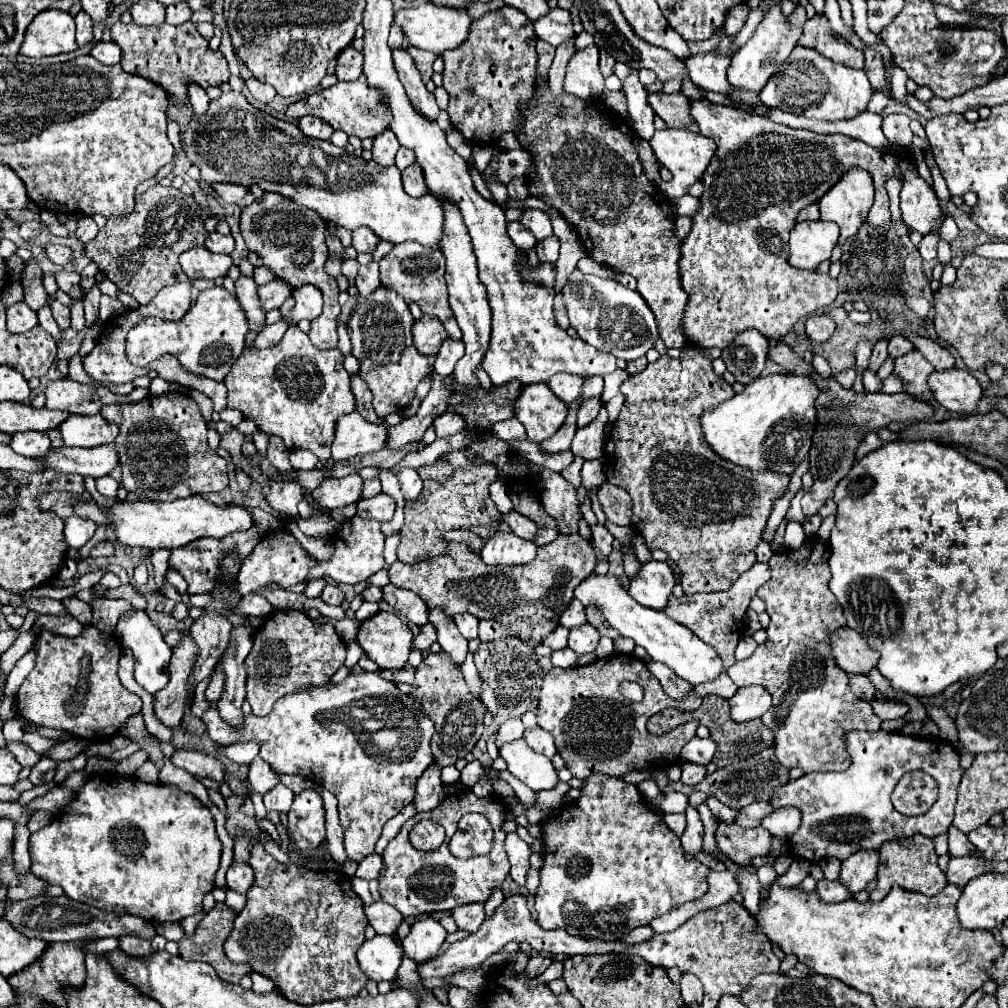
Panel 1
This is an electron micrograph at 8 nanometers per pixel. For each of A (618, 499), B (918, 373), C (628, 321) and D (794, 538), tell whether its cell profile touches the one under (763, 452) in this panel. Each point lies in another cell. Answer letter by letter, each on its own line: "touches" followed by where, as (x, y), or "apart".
A: apart
B: apart
C: apart
D: apart

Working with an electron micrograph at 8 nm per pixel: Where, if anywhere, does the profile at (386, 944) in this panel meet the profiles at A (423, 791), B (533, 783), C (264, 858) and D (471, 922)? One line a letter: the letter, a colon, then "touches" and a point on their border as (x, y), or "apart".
A: apart
B: apart
C: touches (358, 963)
D: apart

